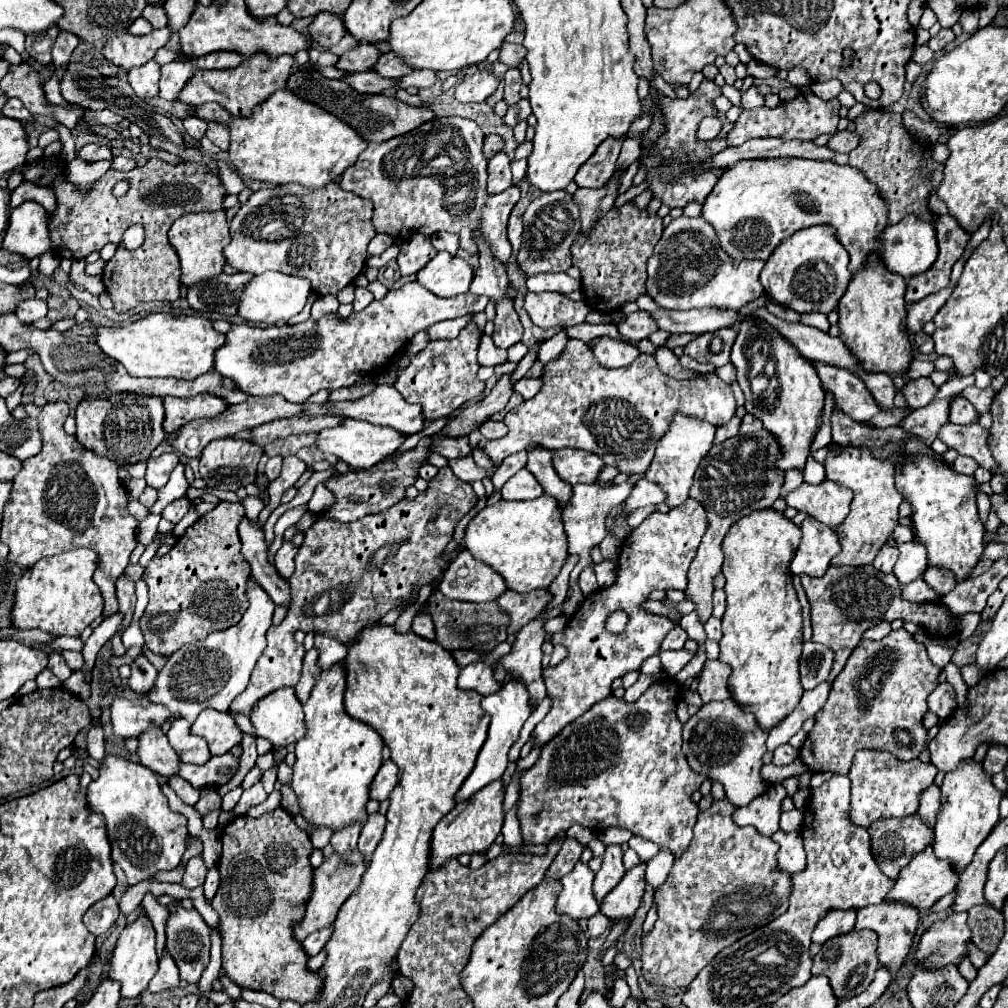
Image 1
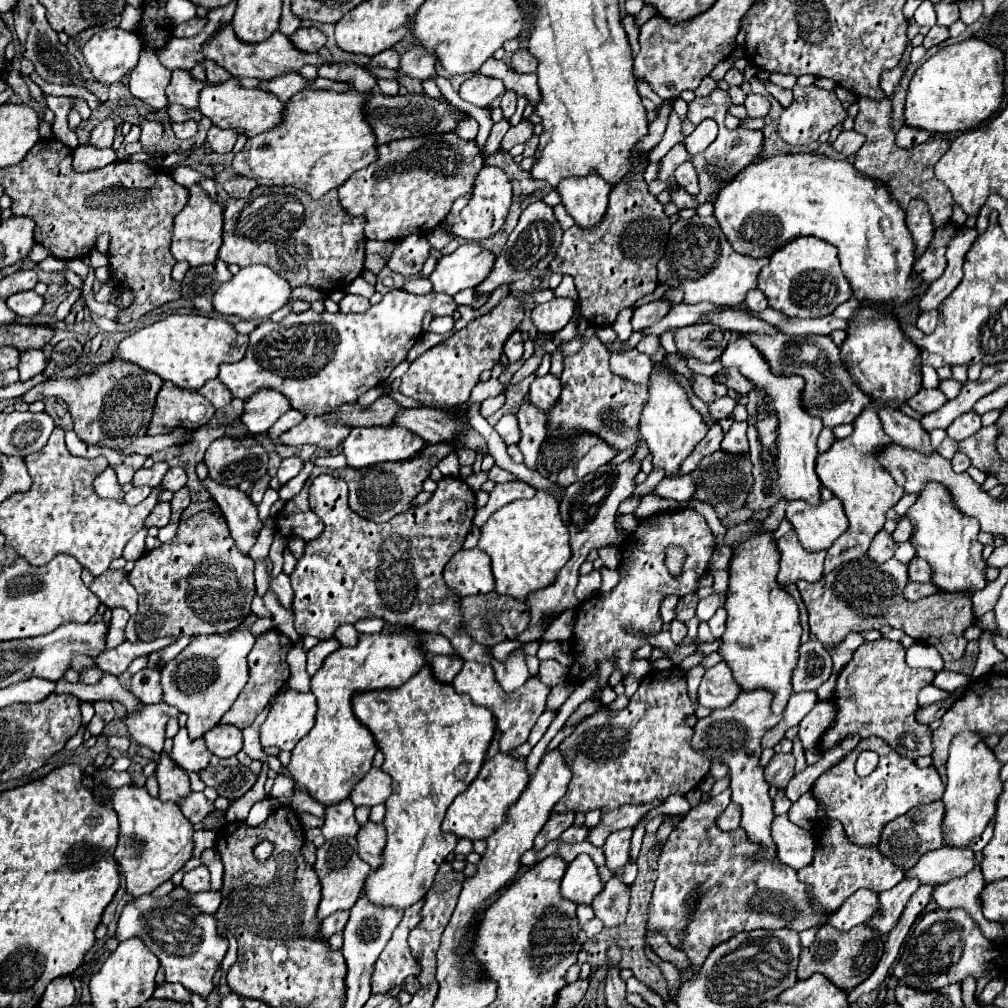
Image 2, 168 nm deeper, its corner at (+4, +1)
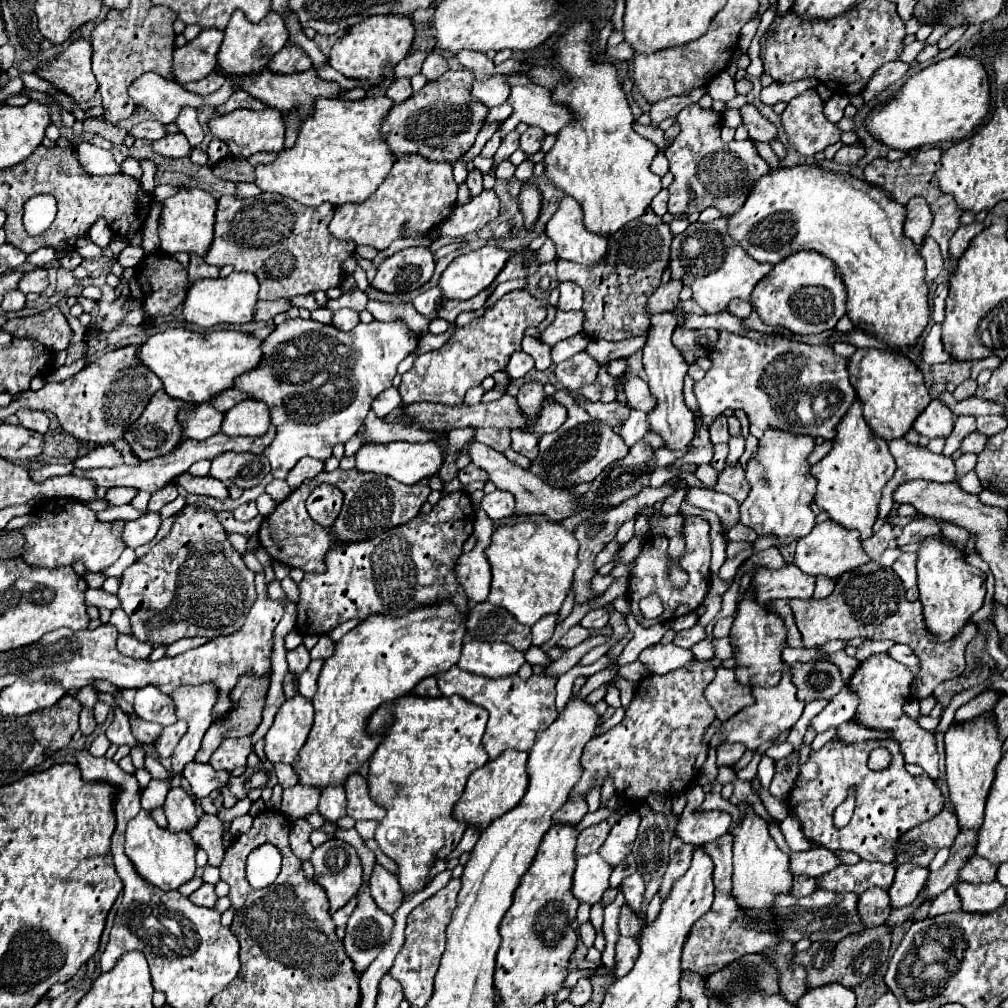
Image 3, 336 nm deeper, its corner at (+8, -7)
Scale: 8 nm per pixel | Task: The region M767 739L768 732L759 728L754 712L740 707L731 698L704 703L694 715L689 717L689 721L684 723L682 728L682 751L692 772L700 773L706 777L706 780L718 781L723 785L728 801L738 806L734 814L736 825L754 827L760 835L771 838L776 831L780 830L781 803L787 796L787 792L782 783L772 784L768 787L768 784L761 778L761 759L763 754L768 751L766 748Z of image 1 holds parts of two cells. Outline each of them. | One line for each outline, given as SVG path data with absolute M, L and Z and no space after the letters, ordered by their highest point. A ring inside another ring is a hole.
M727 698L723 701L704 703L699 707L694 715L689 717L689 721L684 723L682 728L682 751L688 761L689 768L694 773L706 777L706 780L718 781L723 785L726 798L733 805L749 805L753 799L764 795L768 784L761 778L763 754L768 751L766 742L768 732L759 728L759 724L754 717L754 712L744 709Z
M782 783L769 785L764 795L760 795L749 805L738 806L734 814L736 825L754 827L760 835L771 838L780 830L782 802L787 796Z

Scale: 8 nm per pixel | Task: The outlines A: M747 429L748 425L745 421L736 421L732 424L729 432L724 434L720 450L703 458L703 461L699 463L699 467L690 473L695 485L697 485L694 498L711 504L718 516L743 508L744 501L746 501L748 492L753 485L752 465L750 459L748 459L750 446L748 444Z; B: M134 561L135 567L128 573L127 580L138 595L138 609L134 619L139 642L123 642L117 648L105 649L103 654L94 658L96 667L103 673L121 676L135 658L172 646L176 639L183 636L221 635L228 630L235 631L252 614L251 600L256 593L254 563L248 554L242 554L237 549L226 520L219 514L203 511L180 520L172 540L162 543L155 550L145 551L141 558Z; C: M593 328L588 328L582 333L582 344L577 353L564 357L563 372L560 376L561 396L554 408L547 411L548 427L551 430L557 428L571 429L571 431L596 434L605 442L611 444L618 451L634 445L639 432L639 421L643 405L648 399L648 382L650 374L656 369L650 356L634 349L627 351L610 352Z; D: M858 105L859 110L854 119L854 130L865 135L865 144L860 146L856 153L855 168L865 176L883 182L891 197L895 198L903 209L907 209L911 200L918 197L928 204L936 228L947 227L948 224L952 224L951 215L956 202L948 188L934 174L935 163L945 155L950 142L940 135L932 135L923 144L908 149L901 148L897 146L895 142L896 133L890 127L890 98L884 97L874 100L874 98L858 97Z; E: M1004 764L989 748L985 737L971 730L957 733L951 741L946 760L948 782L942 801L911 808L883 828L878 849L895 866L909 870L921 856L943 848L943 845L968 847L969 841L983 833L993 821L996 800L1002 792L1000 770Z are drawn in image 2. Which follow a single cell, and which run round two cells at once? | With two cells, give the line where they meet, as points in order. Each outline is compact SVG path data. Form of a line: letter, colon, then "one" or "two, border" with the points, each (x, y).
A: two, border (720, 450), (728, 454), (747, 456)
B: two, border (175, 639), (169, 636), (160, 636), (148, 641), (139, 640)
C: two, border (612, 353), (608, 358), (608, 362), (609, 368), (614, 373), (633, 383), (647, 385)
D: one
E: two, border (943, 801), (944, 818), (942, 833), (944, 844)

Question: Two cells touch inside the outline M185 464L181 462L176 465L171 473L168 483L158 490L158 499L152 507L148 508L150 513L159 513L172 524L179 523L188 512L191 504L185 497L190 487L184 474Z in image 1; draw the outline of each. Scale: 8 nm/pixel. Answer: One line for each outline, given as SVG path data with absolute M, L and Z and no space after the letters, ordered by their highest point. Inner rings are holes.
M182 461L176 465L174 471L170 475L168 483L158 490L158 499L156 503L148 508L150 513L161 514L163 509L166 509L167 505L175 501L175 499L185 497L190 483L185 479L184 467L185 464L183 464Z
M187 497L175 499L172 503L167 505L160 514L166 520L168 519L172 524L179 523L183 516L188 512L191 502Z

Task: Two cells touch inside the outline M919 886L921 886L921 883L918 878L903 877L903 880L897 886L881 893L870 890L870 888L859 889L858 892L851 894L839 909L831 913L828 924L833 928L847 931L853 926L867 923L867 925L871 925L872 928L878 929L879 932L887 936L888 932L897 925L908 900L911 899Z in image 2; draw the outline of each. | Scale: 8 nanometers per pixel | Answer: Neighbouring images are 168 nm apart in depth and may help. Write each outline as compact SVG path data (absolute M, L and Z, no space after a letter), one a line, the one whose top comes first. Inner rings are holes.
M903 877L903 880L897 886L878 893L880 900L880 909L871 920L867 921L867 925L876 928L884 935L897 925L899 917L903 913L911 896L921 886L920 880L915 877Z
M862 888L851 894L839 909L831 913L828 924L833 928L847 931L853 926L867 923L879 912L879 909L878 893L870 888Z

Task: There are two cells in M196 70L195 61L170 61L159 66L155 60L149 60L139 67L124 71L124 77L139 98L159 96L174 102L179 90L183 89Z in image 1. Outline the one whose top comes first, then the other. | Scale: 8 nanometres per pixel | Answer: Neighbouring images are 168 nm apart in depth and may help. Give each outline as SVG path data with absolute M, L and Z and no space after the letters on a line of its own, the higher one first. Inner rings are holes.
M183 59L161 65L158 96L174 102L179 90L183 89L195 70L195 61L184 63Z
M155 60L124 71L124 77L139 98L153 98L158 95L160 66Z

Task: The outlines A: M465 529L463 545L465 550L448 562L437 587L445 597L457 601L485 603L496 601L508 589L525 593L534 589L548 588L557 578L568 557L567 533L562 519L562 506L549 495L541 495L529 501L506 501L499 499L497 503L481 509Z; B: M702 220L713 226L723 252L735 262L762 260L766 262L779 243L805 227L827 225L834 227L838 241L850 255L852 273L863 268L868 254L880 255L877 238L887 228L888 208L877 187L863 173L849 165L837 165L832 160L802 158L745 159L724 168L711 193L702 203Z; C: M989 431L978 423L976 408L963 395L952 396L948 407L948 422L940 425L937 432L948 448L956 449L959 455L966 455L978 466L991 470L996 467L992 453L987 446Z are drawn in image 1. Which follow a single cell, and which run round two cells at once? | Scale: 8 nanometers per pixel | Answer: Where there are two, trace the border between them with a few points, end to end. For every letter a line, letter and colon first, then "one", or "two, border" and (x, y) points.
A: two, border (465, 551), (474, 558), (488, 564), (503, 579), (508, 588)
B: one
C: two, border (977, 421), (975, 420), (967, 424), (948, 422)

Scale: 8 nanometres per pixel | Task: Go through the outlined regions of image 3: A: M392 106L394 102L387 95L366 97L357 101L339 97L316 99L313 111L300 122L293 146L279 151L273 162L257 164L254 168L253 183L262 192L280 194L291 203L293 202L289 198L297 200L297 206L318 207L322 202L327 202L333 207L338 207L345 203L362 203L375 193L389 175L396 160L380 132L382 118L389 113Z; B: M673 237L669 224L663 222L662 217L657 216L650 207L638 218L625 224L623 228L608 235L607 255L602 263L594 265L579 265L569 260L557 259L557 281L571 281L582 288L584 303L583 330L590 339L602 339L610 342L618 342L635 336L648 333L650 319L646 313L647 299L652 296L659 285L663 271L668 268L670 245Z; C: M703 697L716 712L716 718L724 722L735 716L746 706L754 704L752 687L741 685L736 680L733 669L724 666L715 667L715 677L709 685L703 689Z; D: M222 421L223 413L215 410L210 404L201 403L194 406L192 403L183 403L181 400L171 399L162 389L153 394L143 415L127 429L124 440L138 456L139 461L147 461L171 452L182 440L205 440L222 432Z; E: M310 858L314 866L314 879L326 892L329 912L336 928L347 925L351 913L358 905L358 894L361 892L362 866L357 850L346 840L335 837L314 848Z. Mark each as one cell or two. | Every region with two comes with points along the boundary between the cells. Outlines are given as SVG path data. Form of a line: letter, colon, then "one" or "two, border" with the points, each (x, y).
A: one
B: one
C: one
D: two, border (195, 406), (189, 409), (182, 408), (177, 414), (178, 421), (183, 427), (182, 439)
E: two, border (357, 894), (353, 895), (331, 914)

